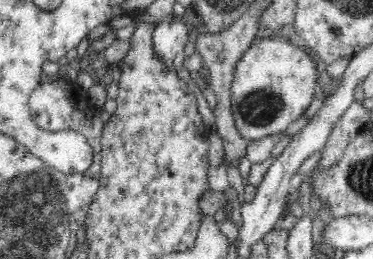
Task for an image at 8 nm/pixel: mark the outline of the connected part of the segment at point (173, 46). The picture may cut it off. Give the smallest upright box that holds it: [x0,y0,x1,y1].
[152,19,189,68]

